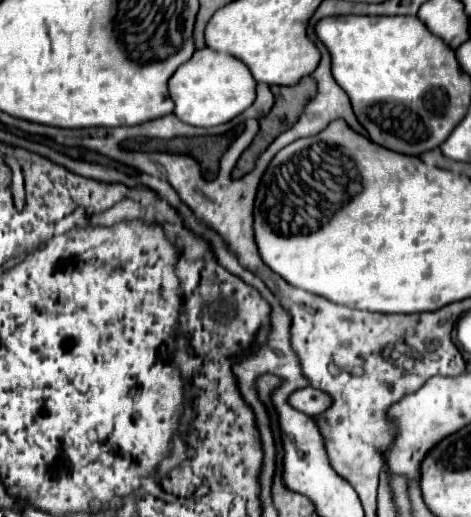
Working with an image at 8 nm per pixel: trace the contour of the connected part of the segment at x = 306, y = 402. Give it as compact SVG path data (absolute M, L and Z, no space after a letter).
M307 386L289 396L289 406L307 416L317 416L317 412L323 412L329 406L329 396Z

